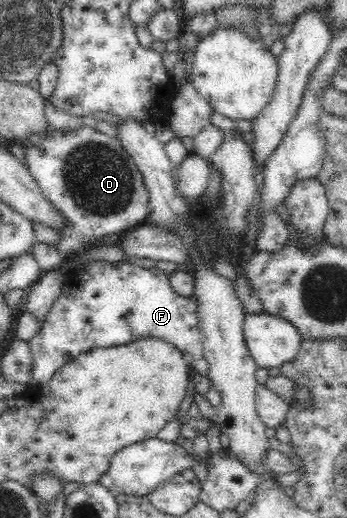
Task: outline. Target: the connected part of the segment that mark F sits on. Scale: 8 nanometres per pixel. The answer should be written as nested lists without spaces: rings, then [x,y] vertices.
[[[89,261],[83,266],[71,269],[65,281],[63,291],[47,313],[41,331],[28,342],[33,359],[33,374],[28,386],[41,387],[49,382],[63,365],[91,349],[117,347],[148,338],[161,339],[167,344],[174,345],[192,369],[202,377],[209,377],[209,365],[204,357],[199,330],[198,306],[193,297],[184,297],[172,289],[169,273],[157,266],[143,268],[127,262]]]

